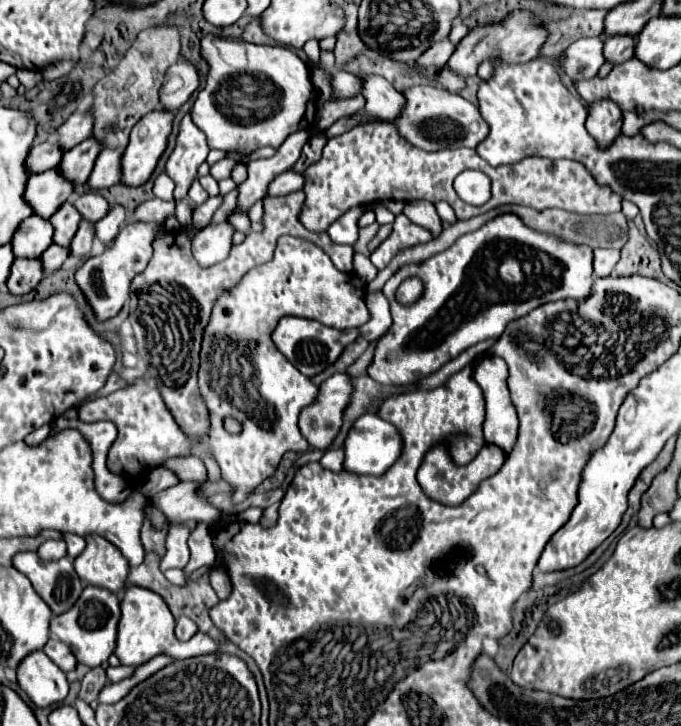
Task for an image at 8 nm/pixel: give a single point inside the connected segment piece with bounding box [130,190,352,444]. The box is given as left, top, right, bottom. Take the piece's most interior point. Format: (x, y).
(170, 302)

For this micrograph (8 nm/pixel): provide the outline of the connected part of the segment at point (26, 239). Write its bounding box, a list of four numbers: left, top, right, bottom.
[12,214,52,258]

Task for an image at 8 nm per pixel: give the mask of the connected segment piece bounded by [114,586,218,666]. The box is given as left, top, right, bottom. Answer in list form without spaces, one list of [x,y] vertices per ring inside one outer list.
[[[128,586],[124,598],[120,602],[120,622],[118,622],[118,642],[114,654],[120,658],[120,664],[140,666],[158,654],[166,654],[174,660],[182,660],[194,656],[213,654],[218,650],[216,642],[208,635],[197,632],[187,642],[181,642],[174,636],[174,616],[170,608],[164,604],[160,594],[146,590],[142,586]]]

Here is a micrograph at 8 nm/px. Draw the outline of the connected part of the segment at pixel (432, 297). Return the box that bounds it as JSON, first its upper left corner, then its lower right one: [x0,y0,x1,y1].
[366,214,594,386]

